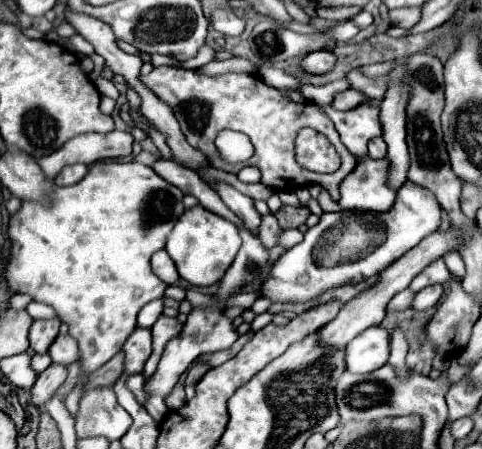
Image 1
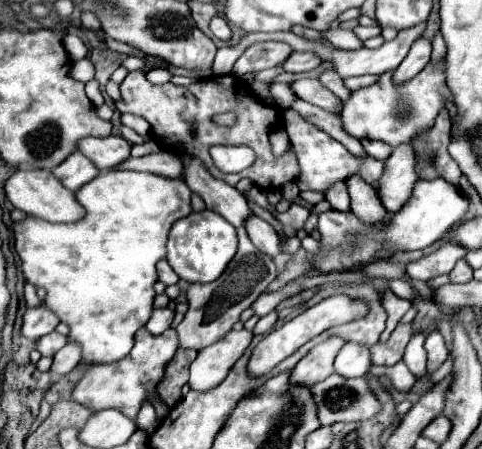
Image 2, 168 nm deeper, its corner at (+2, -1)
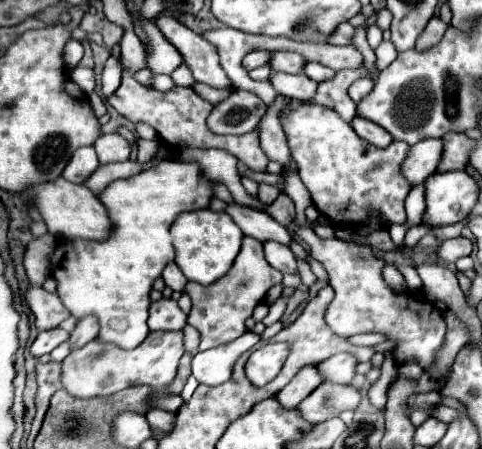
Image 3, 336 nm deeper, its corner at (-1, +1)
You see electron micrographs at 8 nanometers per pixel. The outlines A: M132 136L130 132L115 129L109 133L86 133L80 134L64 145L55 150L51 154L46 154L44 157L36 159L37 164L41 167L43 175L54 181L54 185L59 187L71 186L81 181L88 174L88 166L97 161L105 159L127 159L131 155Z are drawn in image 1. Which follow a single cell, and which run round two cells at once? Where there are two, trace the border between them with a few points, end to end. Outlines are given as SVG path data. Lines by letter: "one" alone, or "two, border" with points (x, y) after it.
A: two, border (87, 166), (79, 162), (66, 165), (54, 177), (54, 180)

